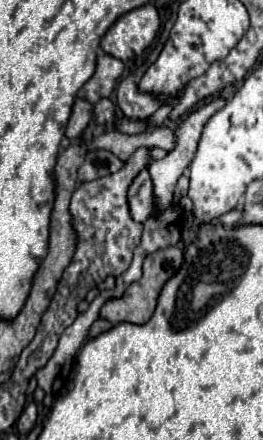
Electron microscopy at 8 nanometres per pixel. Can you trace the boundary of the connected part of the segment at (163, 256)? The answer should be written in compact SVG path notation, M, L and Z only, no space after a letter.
M182 245L164 247L164 249L154 251L152 255L148 255L144 259L144 275L142 275L142 279L136 281L136 283L132 283L120 299L108 301L102 307L100 315L104 319L108 319L112 325L118 325L118 323L136 323L136 325L142 325L142 323L146 323L152 317L152 313L154 313L156 301L158 301L158 295L160 295L164 283L178 273L178 269L182 267L182 263L184 263L184 247Z

